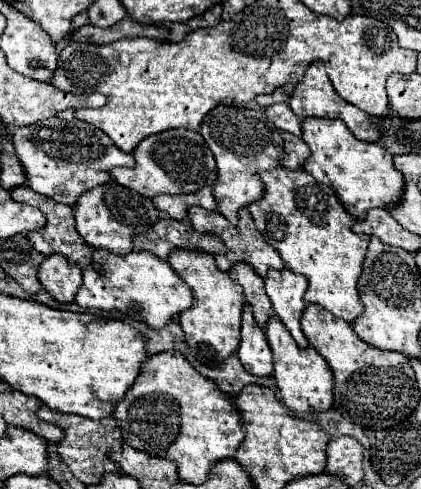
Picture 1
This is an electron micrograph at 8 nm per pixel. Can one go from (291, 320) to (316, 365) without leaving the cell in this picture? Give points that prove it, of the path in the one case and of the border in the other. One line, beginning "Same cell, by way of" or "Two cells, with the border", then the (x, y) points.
Two cells, with the border (275, 317), (278, 317), (279, 321), (290, 331), (298, 348), (306, 349), (309, 347)

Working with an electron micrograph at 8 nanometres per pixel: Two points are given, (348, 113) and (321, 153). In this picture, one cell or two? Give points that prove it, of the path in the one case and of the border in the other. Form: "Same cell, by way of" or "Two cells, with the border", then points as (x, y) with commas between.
Two cells, with the border (302, 121), (306, 118), (342, 120), (358, 140), (377, 143)

